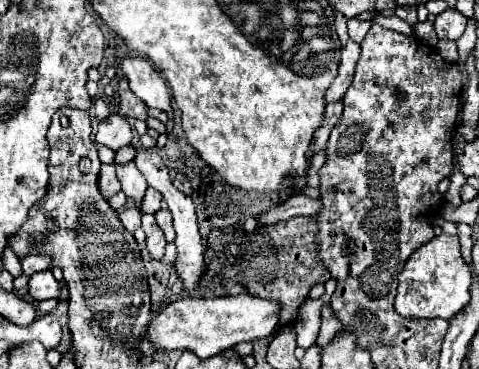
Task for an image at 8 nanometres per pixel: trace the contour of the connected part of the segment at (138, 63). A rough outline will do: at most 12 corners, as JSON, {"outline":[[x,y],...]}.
{"outline":[[123,57],[121,71],[147,107],[171,113],[161,75],[143,57]]}

